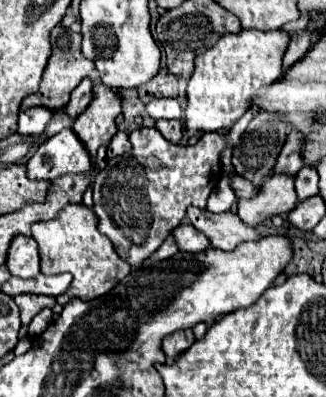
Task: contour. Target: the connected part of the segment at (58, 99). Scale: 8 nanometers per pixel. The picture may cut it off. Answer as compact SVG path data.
M56 25L50 33L50 43L52 43L52 55L50 55L48 65L44 69L40 89L38 89L38 93L34 93L34 95L30 95L22 101L22 109L30 109L30 107L46 107L46 109L52 109L52 111L64 109L70 101L70 93L78 87L78 83L84 77L88 77L94 71L94 63L90 63L80 53L80 43L82 43L80 33L74 33L70 29L64 29L62 25Z

